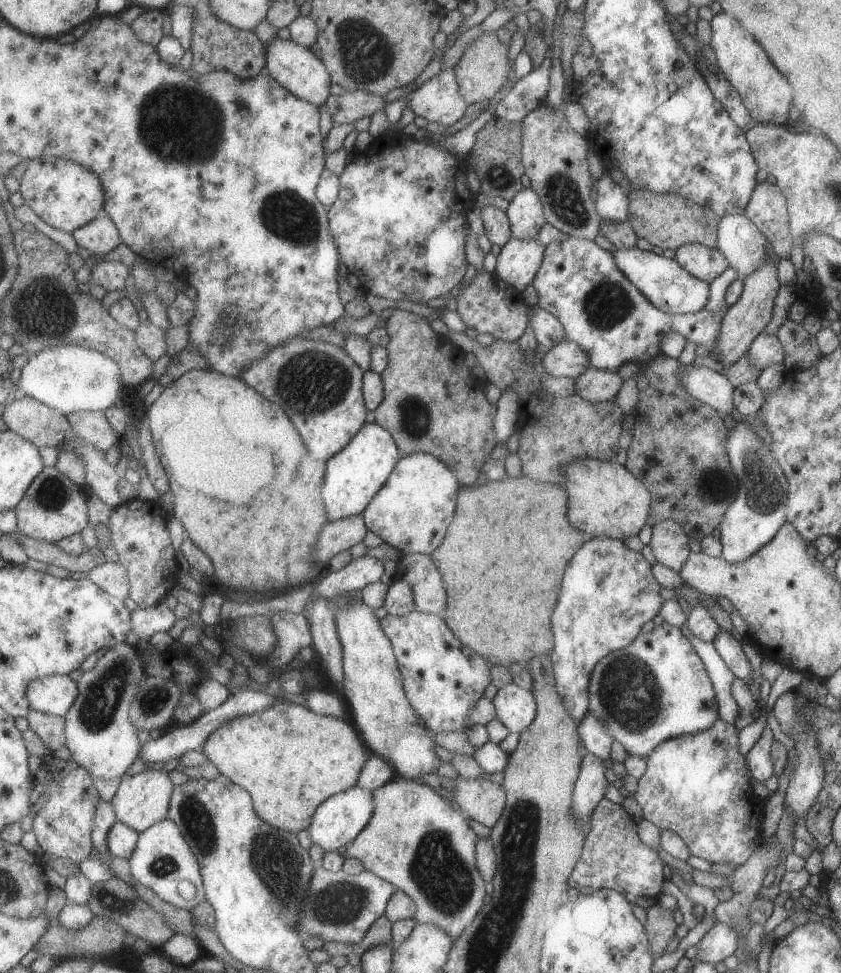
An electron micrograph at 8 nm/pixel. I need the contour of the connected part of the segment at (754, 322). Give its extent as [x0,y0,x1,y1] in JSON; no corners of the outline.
[709,258,781,371]

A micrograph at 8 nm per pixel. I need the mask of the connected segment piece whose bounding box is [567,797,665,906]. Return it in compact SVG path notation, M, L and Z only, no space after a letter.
M603 797L591 811L588 831L584 836L579 860L567 879L569 888L578 890L587 886L587 888L592 888L595 891L597 889L613 889L622 894L634 906L637 896L646 896L647 899L656 901L661 892L661 884L665 880L661 871L664 863L661 862L656 851L641 843L641 840L637 837L636 825L636 822L621 805L611 803Z

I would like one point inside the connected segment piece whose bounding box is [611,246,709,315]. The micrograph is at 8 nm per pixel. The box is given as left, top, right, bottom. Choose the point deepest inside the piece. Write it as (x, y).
(672, 290)

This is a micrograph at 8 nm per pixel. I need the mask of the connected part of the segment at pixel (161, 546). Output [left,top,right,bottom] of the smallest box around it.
[106,500,179,609]

